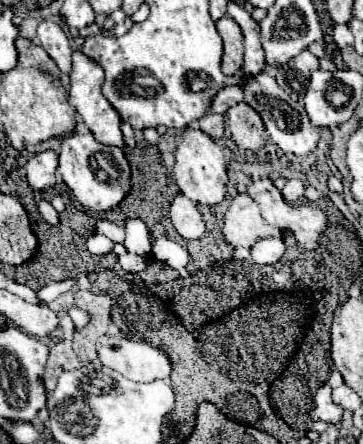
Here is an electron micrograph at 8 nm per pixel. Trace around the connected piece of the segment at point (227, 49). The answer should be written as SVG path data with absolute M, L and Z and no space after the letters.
M224 16L216 22L216 28L218 28L218 34L222 36L224 40L224 56L222 56L222 72L232 76L232 74L238 74L240 68L242 68L242 62L244 62L244 36L242 36L242 30L240 26Z

